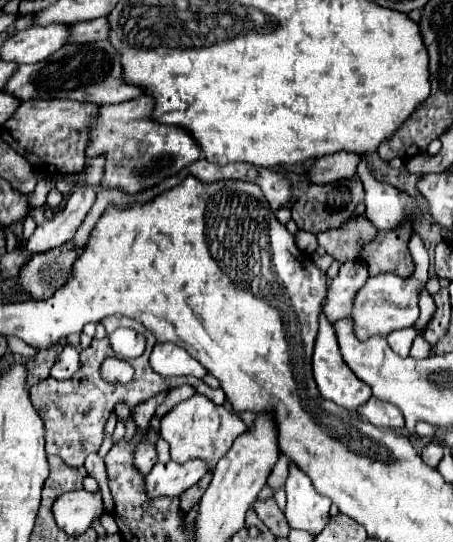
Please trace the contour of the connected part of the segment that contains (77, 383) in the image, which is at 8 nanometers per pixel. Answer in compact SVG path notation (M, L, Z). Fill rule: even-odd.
M113 315L113 317L103 319L103 325L105 325L107 333L113 333L119 327L135 329L147 341L145 353L141 357L129 361L131 367L135 369L135 377L133 377L133 381L129 385L115 385L113 387L113 385L105 383L99 377L99 367L101 367L103 359L113 357L113 349L111 349L109 335L107 335L103 339L93 339L93 343L85 351L81 351L81 369L77 371L77 375L73 375L71 379L61 381L61 383L55 381L53 377L49 377L49 379L41 381L39 385L31 387L31 397L33 397L35 409L39 409L43 421L45 421L45 429L47 429L47 455L59 455L71 467L81 467L89 453L99 451L99 447L103 443L103 437L105 437L107 417L109 417L109 413L113 411L113 407L119 401L125 401L127 405L139 405L139 403L147 401L151 395L159 393L159 391L165 391L165 389L179 387L183 383L189 383L189 385L197 387L197 393L207 395L217 405L221 405L223 399L225 399L225 393L223 393L221 387L211 389L203 379L197 379L197 377L191 377L191 375L189 377L169 379L169 377L163 377L159 373L155 373L151 369L151 365L149 365L149 353L151 353L153 345L157 343L157 339L141 323L137 323L133 319L127 319L127 317L121 317L121 315Z

